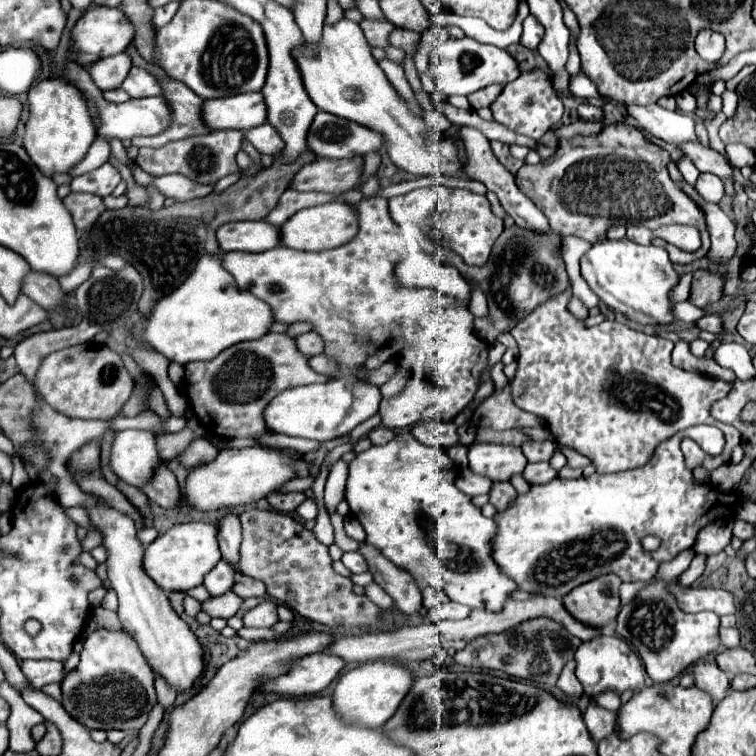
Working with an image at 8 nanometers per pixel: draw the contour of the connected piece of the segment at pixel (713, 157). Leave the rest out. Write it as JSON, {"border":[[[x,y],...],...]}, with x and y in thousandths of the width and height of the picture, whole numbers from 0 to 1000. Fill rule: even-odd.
{"border":[[[907,187],[907,189],[897,189],[894,197],[902,205],[910,205],[915,210],[915,216],[926,224],[926,226],[937,226],[944,229],[950,234],[963,234],[968,237],[968,224],[960,208],[955,208],[950,200],[944,197],[934,197],[921,187]]]}

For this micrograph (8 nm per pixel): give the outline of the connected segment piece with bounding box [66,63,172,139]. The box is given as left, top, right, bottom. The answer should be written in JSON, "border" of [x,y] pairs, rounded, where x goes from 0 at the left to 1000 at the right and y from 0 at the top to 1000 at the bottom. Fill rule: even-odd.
{"border":[[[93,83],[90,91],[87,91],[87,102],[93,110],[101,110],[106,118],[116,120],[116,126],[122,126],[130,147],[132,147],[132,157],[135,157],[135,165],[130,171],[130,179],[140,181],[140,184],[175,184],[180,179],[209,179],[214,176],[217,171],[225,168],[228,163],[228,142],[222,139],[222,134],[217,128],[193,128],[193,131],[172,131],[167,136],[143,136],[138,128],[135,128],[135,120],[124,112],[124,107],[119,104],[116,94],[101,83]]]}

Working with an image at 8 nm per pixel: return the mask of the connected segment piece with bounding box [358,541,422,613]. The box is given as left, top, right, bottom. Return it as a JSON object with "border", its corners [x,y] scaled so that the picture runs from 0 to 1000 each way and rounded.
{"border":[[[476,718],[474,731],[484,739],[495,769],[521,792],[524,803],[534,811],[550,811],[558,803],[558,784],[545,766],[537,766],[540,755],[516,745],[489,718]]]}

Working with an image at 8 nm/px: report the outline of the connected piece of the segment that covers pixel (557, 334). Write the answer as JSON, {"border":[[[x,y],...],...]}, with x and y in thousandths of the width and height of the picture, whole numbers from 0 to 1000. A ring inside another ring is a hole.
{"border":[[[751,382],[746,390],[741,390],[741,396],[728,396],[725,401],[709,406],[704,417],[698,417],[675,438],[688,462],[685,491],[677,504],[680,533],[688,541],[725,557],[735,583],[780,604],[791,626],[817,626],[849,618],[862,607],[868,591],[876,583],[886,581],[897,570],[929,560],[950,565],[960,575],[960,591],[952,604],[937,607],[937,615],[921,618],[931,618],[937,626],[942,626],[952,615],[960,615],[968,604],[968,594],[981,586],[981,575],[968,562],[950,560],[939,549],[939,536],[960,525],[960,520],[968,515],[968,507],[892,485],[886,480],[886,467],[892,462],[886,448],[852,443],[817,425],[796,425],[794,430],[772,433],[770,425],[765,425],[749,409],[754,390],[757,385]]]}

